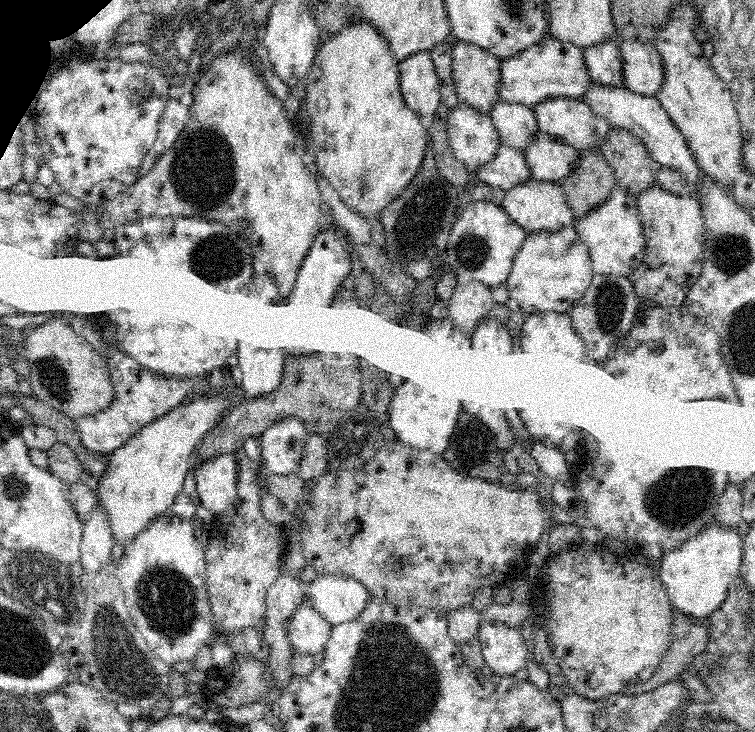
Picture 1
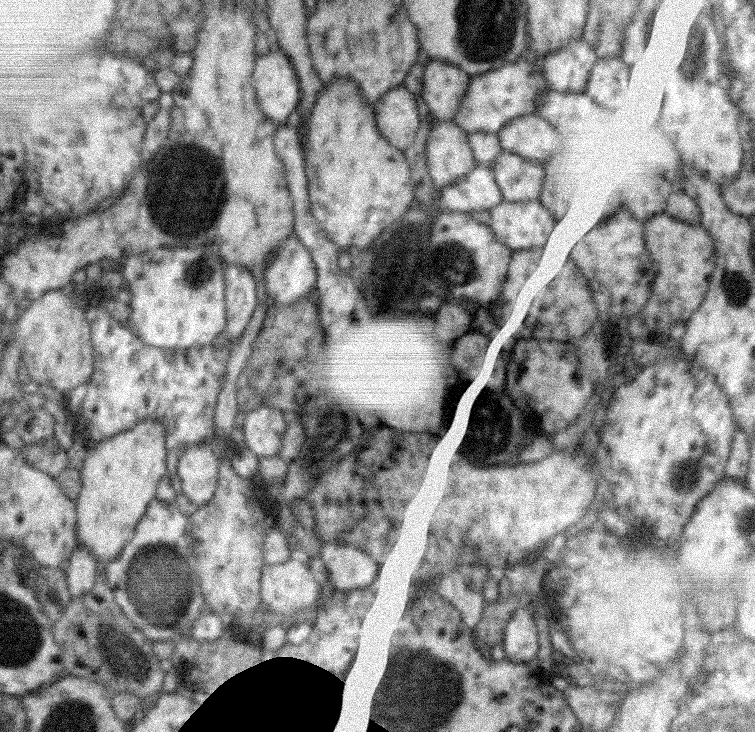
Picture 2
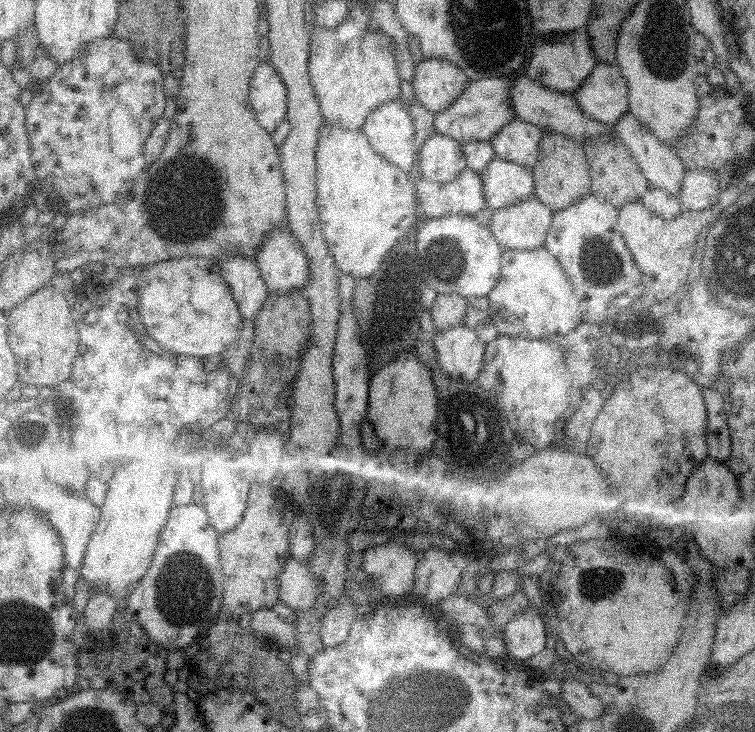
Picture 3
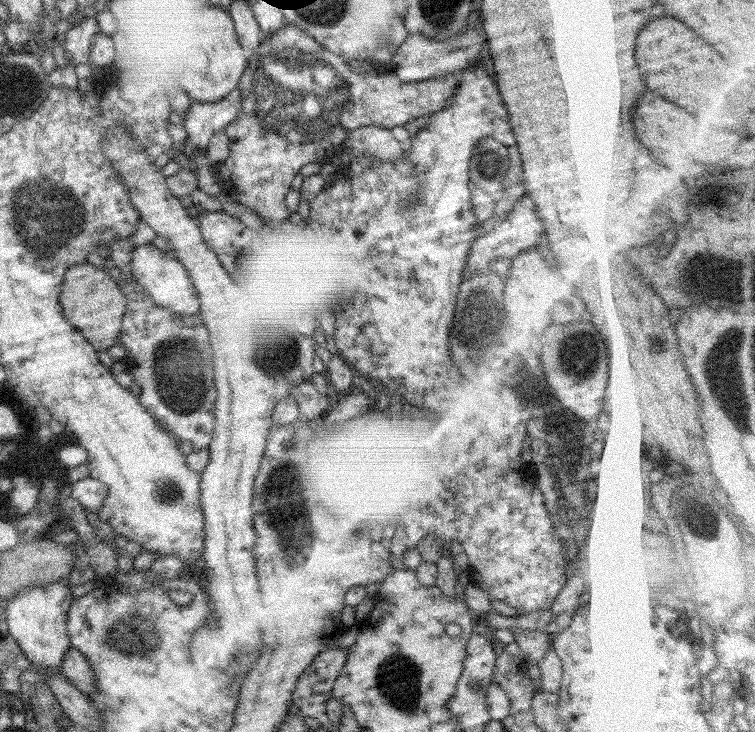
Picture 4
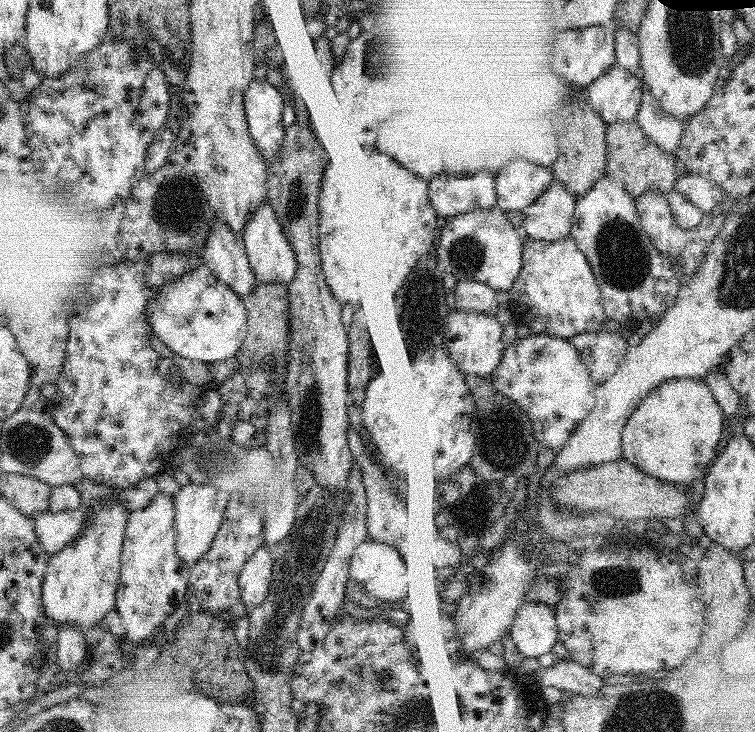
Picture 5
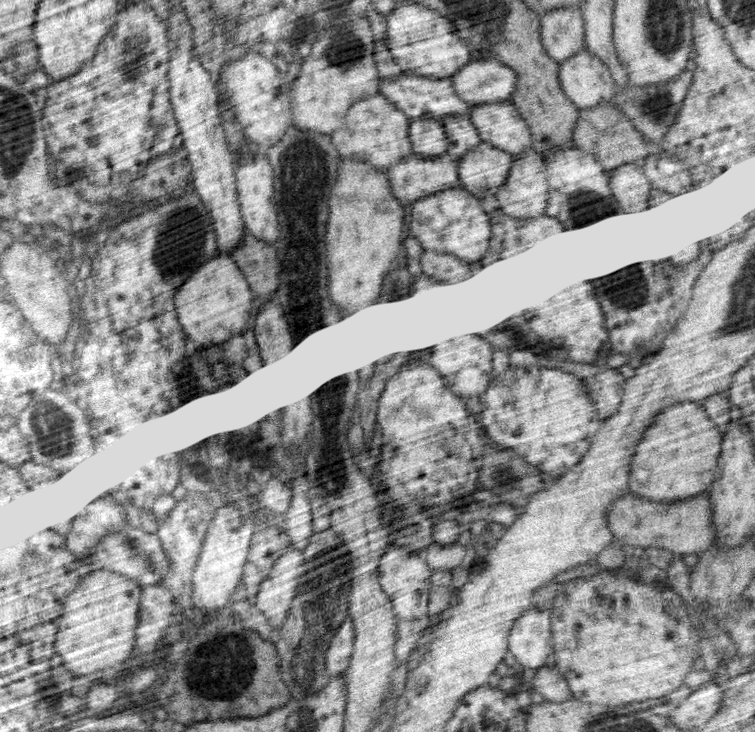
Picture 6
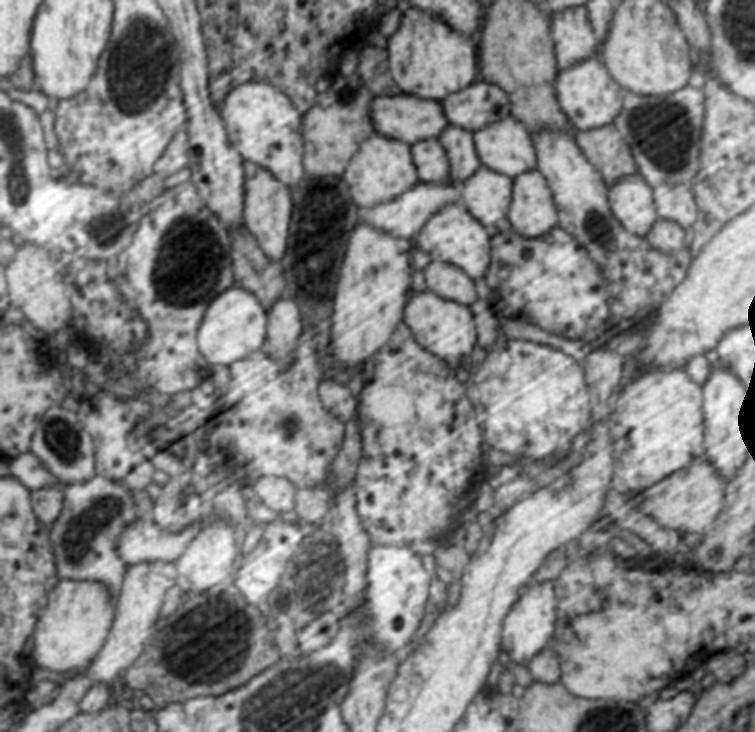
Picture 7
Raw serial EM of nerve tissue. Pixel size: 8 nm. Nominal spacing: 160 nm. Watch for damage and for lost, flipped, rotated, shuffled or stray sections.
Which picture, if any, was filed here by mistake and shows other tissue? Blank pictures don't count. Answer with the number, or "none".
4

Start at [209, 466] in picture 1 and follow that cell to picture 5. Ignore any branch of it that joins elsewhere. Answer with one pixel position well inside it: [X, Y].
[200, 510]

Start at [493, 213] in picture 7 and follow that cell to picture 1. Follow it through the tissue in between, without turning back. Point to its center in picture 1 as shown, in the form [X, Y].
[549, 161]

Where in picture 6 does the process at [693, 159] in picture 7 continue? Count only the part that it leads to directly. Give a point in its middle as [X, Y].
[653, 109]

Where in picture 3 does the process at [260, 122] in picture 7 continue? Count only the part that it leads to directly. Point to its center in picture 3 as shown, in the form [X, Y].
[269, 95]

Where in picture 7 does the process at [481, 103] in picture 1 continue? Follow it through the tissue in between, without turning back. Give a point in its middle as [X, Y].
[429, 60]

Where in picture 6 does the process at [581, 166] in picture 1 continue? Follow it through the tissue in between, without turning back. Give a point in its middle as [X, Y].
[552, 115]

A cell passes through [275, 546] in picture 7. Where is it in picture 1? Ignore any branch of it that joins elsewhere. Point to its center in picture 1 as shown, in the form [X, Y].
[309, 633]

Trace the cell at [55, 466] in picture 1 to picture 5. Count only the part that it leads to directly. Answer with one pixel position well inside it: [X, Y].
[31, 496]

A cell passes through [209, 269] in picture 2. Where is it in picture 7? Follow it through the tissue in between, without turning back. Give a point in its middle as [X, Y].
[234, 327]

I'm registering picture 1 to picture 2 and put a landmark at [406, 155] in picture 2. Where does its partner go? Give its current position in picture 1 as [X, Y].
[423, 131]

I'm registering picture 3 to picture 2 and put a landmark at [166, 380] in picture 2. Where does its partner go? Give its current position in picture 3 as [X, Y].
[169, 386]

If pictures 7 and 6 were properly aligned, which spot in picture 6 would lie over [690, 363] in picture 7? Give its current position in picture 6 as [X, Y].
[702, 389]

